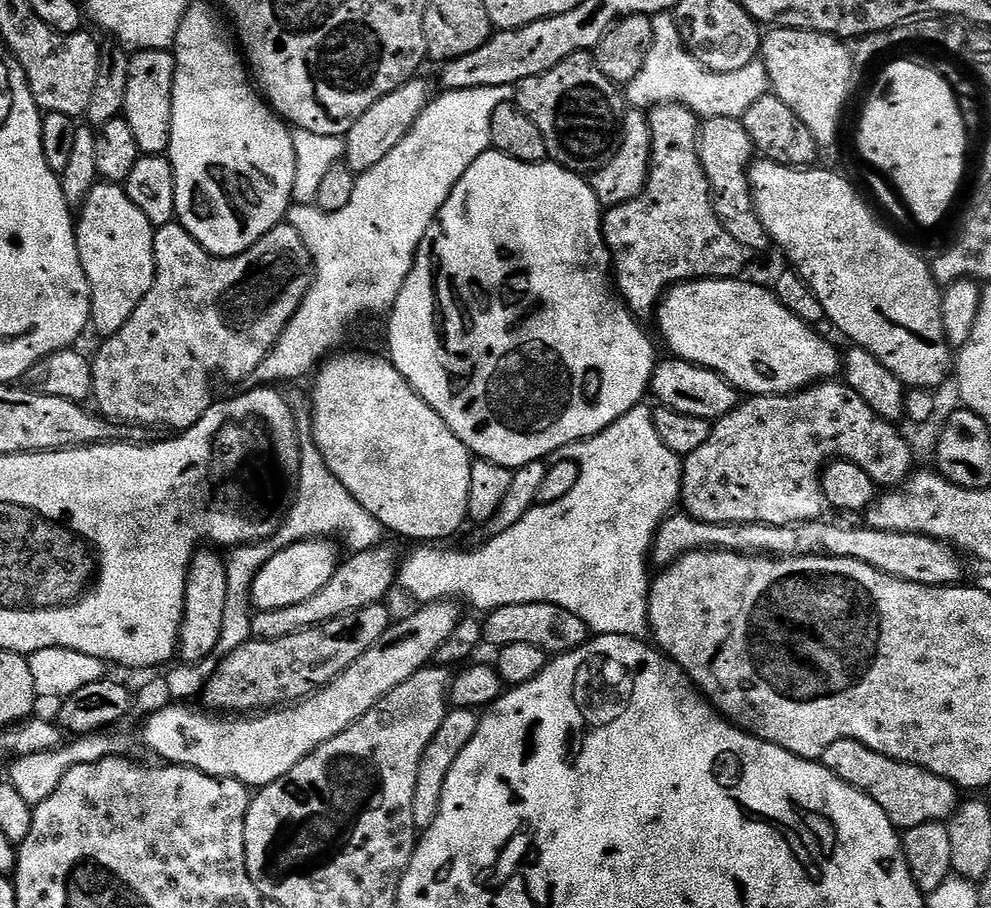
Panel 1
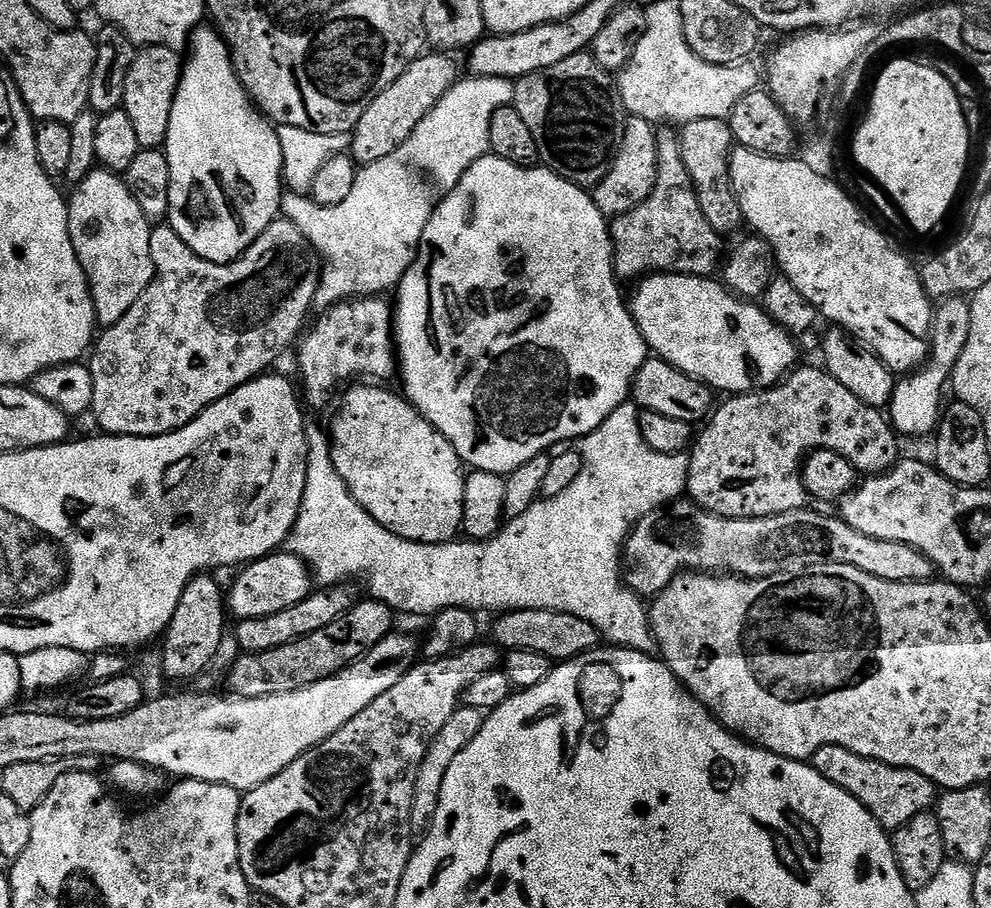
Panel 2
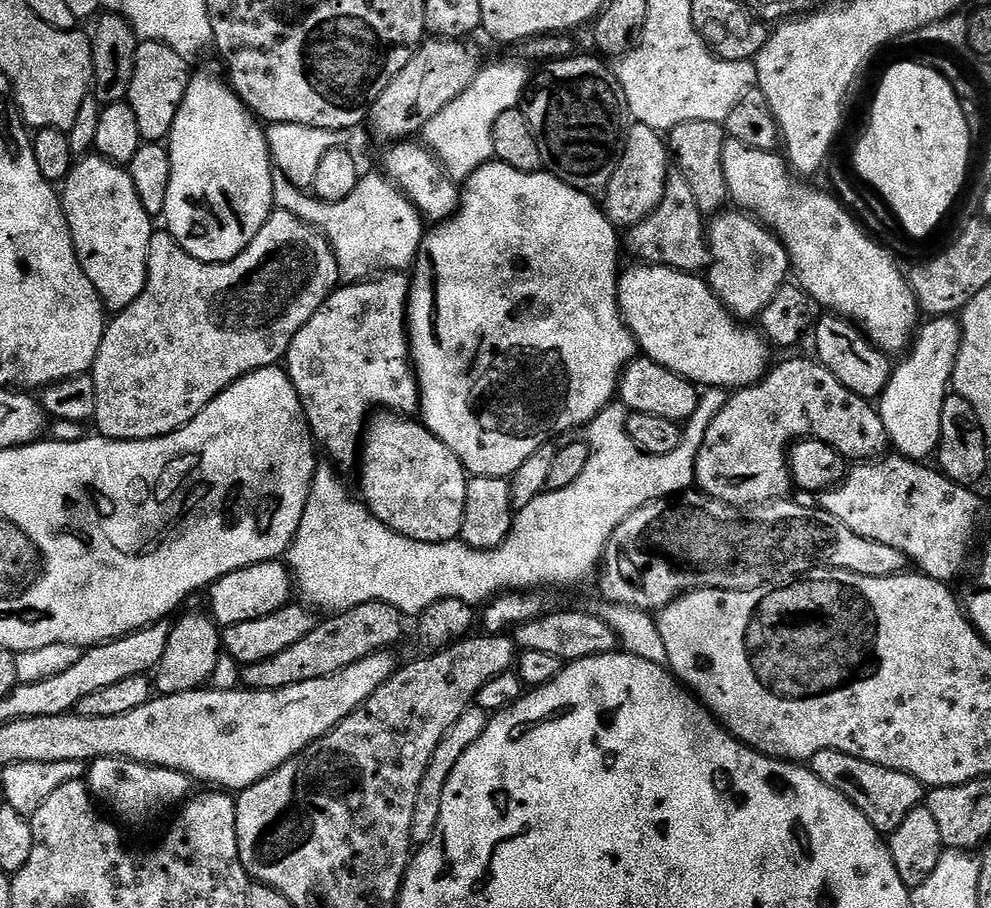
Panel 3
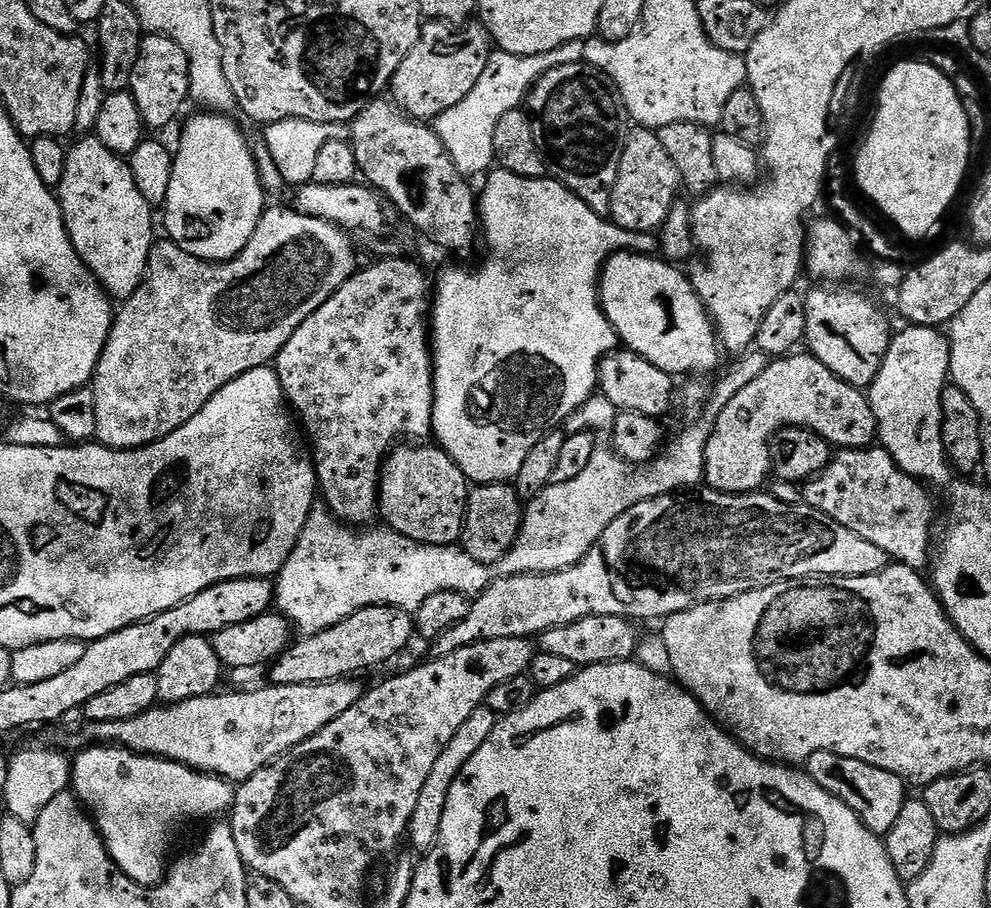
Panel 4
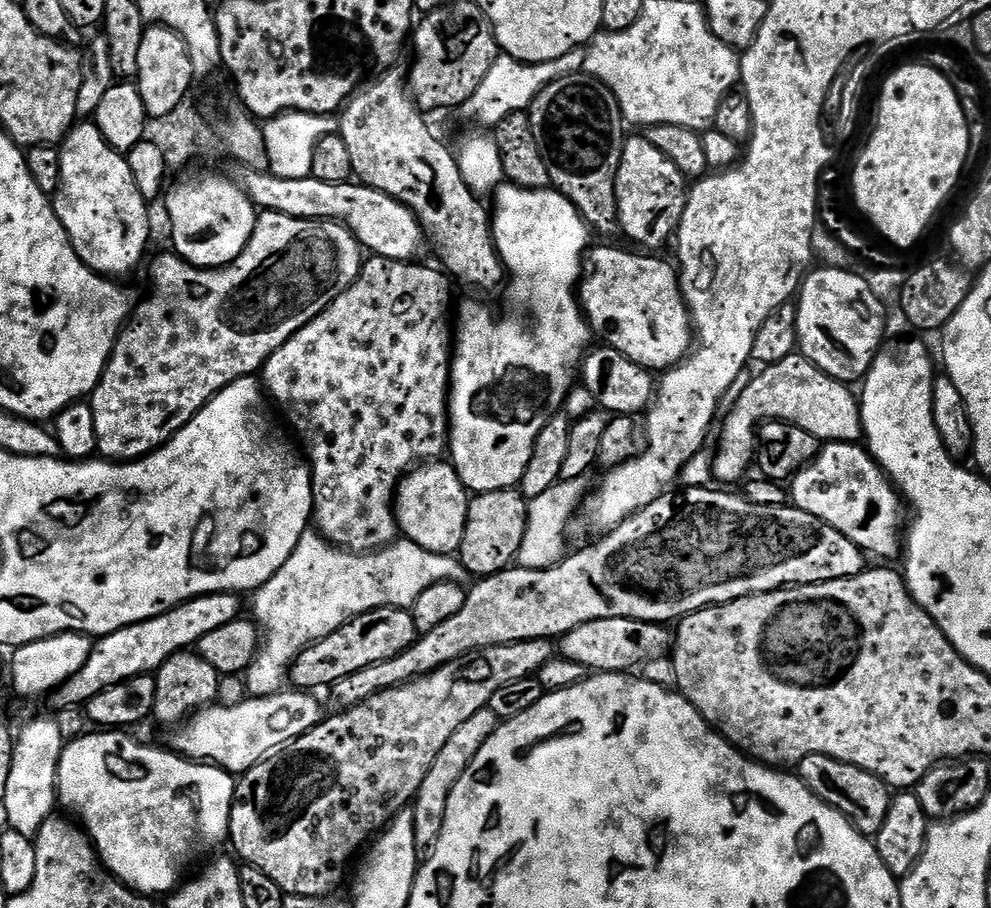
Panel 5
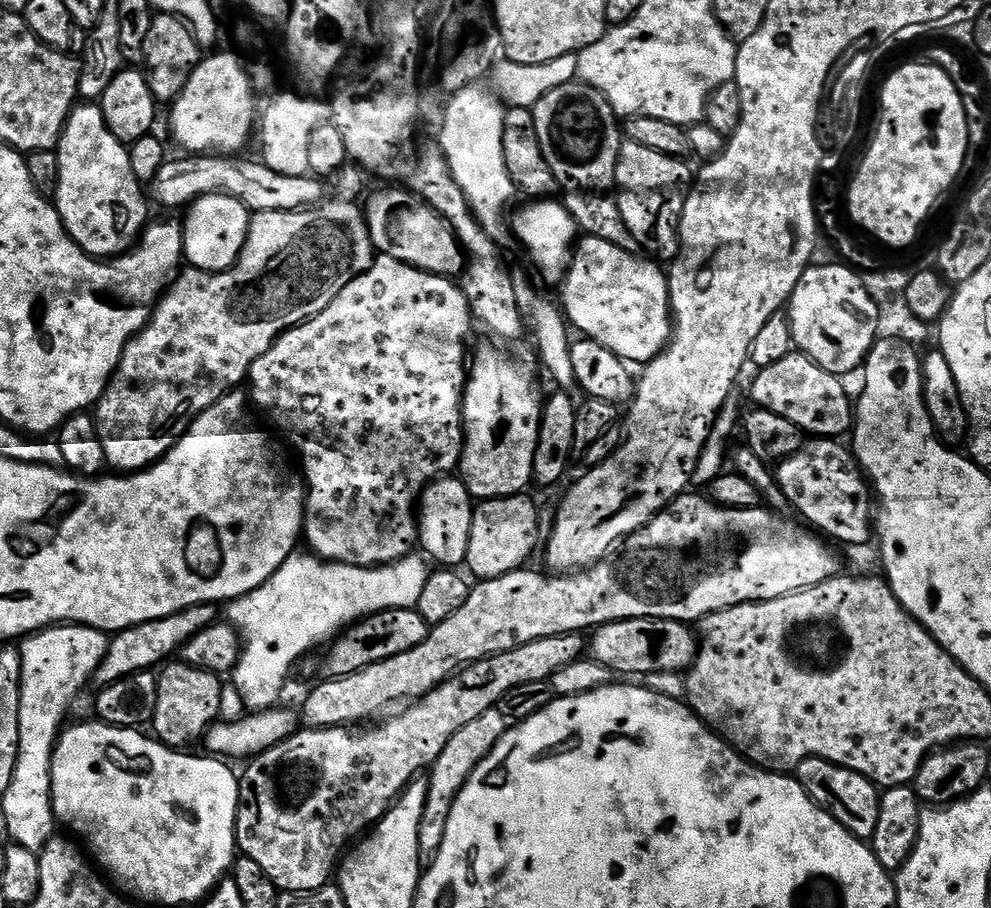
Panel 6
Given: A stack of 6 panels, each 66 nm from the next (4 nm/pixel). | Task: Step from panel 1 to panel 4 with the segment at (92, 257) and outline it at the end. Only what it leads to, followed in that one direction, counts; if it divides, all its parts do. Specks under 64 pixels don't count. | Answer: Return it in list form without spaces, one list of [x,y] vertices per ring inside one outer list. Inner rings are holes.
[[[85,135],[68,148],[66,174],[62,174],[58,199],[68,237],[81,262],[113,301],[130,299],[142,282],[154,243],[154,208],[134,186],[134,174],[127,159],[106,150],[95,135]]]

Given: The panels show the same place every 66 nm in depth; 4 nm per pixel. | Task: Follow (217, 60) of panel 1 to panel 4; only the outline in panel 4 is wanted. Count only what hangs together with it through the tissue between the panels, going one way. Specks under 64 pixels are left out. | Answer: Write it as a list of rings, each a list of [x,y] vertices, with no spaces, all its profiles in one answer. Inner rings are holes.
[[[200,115],[204,116],[194,117],[185,126],[180,136],[180,149],[177,147],[174,152],[170,194],[166,194],[166,202],[162,205],[164,228],[168,231],[165,232],[167,239],[186,250],[186,254],[209,262],[223,262],[235,258],[246,242],[250,242],[266,207],[266,193],[249,139],[245,139],[239,128],[230,121],[232,119],[225,115]]]

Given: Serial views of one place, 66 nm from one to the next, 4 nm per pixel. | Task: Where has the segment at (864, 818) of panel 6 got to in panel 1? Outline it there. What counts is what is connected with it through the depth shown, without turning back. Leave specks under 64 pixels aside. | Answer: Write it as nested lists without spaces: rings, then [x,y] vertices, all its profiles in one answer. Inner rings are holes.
[[[839,740],[834,742],[834,746],[826,746],[822,763],[835,776],[842,778],[842,782],[874,798],[874,802],[878,802],[878,806],[886,812],[886,818],[890,818],[898,830],[922,826],[935,820],[947,821],[962,799],[956,785],[946,778],[925,768],[886,758],[886,754],[878,754],[878,750],[870,750],[870,746],[862,746],[862,742],[857,740]]]

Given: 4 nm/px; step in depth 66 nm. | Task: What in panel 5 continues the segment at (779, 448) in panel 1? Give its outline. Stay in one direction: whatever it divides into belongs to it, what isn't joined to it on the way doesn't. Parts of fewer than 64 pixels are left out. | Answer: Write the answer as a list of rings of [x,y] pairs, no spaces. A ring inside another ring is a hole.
[[[799,354],[782,358],[782,362],[769,364],[760,372],[757,371],[742,398],[738,398],[727,409],[725,416],[728,417],[720,428],[720,441],[714,447],[713,477],[724,483],[721,485],[732,486],[728,484],[739,485],[749,475],[748,467],[751,469],[756,459],[757,428],[766,420],[781,420],[802,426],[802,430],[814,434],[821,442],[857,443],[863,437],[864,427],[860,417],[860,402],[857,393],[852,391],[849,385],[830,378],[821,368]]]

